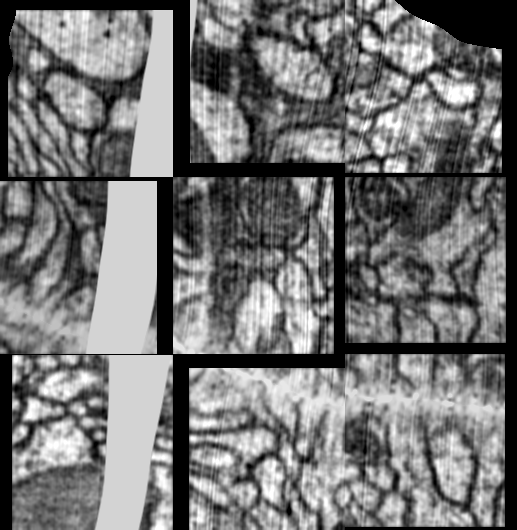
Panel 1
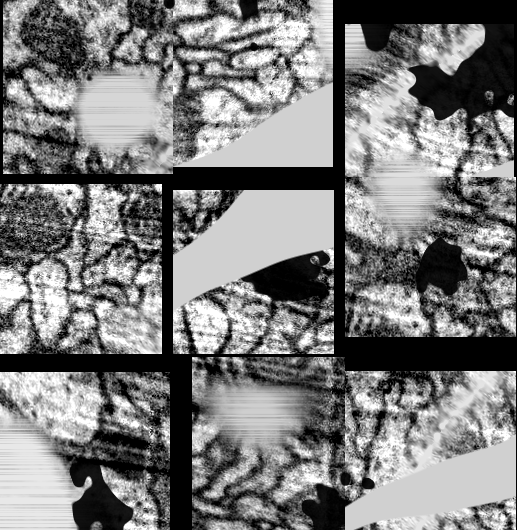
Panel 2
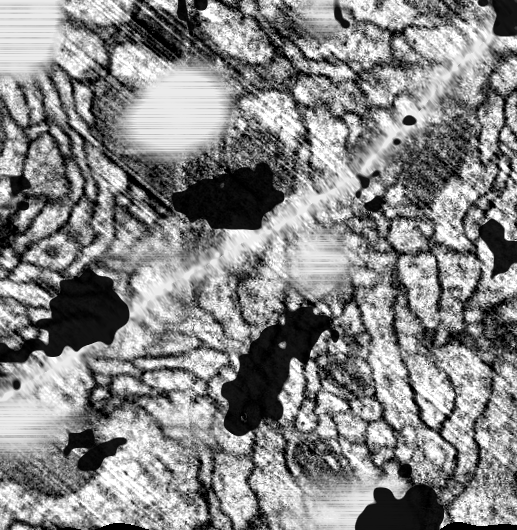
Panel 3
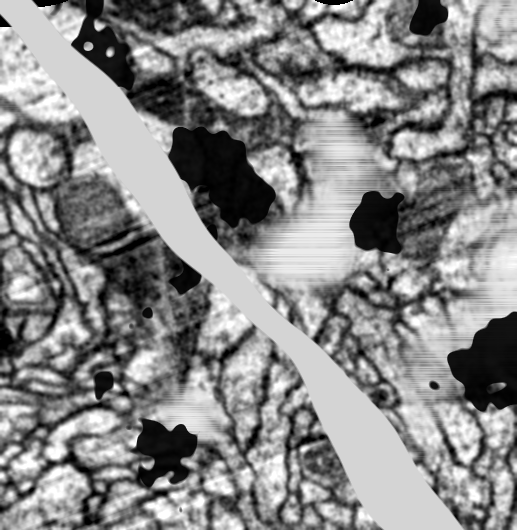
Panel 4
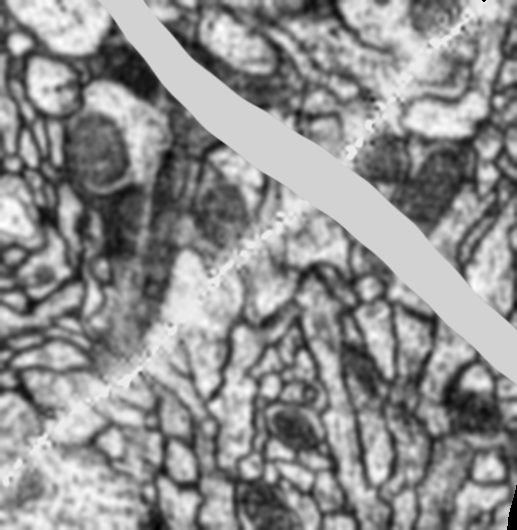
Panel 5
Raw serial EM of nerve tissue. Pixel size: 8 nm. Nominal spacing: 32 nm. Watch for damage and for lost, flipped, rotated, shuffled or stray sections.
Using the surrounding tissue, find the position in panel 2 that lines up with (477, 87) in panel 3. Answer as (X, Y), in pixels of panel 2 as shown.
(82, 162)

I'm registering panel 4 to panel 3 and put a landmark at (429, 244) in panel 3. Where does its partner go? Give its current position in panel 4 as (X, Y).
(435, 289)

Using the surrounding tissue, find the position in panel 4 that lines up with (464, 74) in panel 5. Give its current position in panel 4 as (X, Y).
(441, 91)

